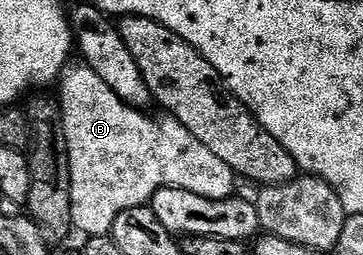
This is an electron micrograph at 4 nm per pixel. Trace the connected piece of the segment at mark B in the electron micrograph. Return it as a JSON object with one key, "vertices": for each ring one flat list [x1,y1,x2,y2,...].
{"vertices":[[86,63,68,64,58,82,59,117,63,142,67,144,67,166,71,176,71,225,87,233,88,238,106,237,113,227,113,219,121,211,129,211,138,205,147,205,152,195,162,189,180,189,193,191,201,199,223,201,236,192,237,175,229,163,221,163,205,143,197,140,185,126,174,119,154,121,141,109,126,105,109,86,101,83,97,75]]}

